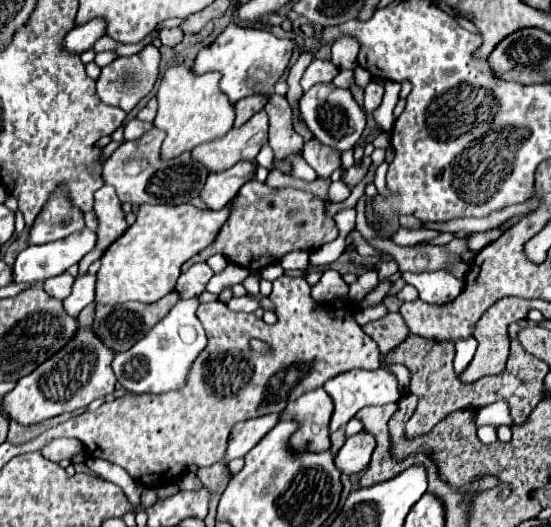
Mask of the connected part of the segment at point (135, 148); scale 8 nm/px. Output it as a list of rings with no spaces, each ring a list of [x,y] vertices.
[[[151,128],[147,134],[143,134],[139,140],[123,142],[107,160],[103,166],[103,178],[105,184],[113,186],[117,190],[117,196],[121,202],[131,202],[133,206],[141,204],[177,204],[187,202],[199,196],[201,186],[205,184],[205,178],[209,176],[209,170],[201,166],[199,162],[193,162],[191,152],[185,152],[177,158],[163,160],[161,158],[161,144],[163,144],[165,132]]]

